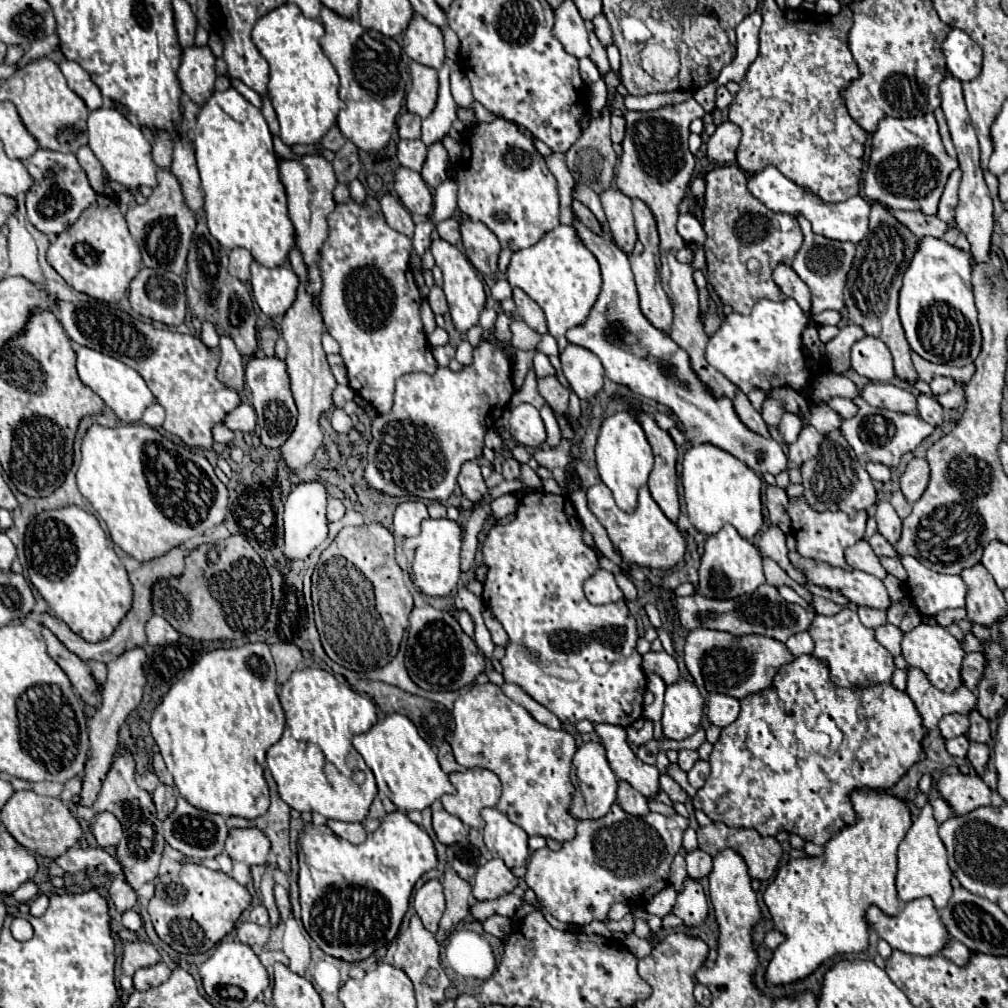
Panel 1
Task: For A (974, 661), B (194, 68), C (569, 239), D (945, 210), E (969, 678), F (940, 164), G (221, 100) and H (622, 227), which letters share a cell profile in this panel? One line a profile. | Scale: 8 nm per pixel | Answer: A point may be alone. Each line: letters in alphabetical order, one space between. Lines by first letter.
A E
B
C
D
F
G
H

